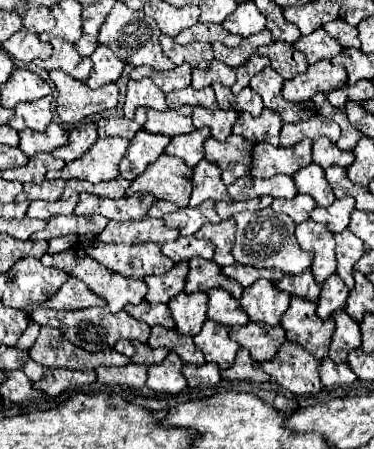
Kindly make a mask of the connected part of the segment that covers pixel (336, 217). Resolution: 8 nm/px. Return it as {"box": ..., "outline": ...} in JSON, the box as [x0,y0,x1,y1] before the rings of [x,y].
{"box":[310,196,354,232],"outline":[[[346,196],[336,200],[334,204],[330,204],[328,208],[320,208],[316,206],[310,212],[310,218],[318,224],[324,224],[330,232],[342,232],[348,228],[350,222],[350,212],[354,210],[354,198]]]}

